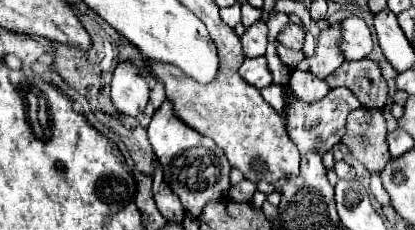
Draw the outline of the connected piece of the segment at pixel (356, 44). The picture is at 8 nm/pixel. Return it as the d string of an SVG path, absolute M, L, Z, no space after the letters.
M346 18L340 22L342 38L338 48L346 60L362 60L372 52L372 36L362 18Z

